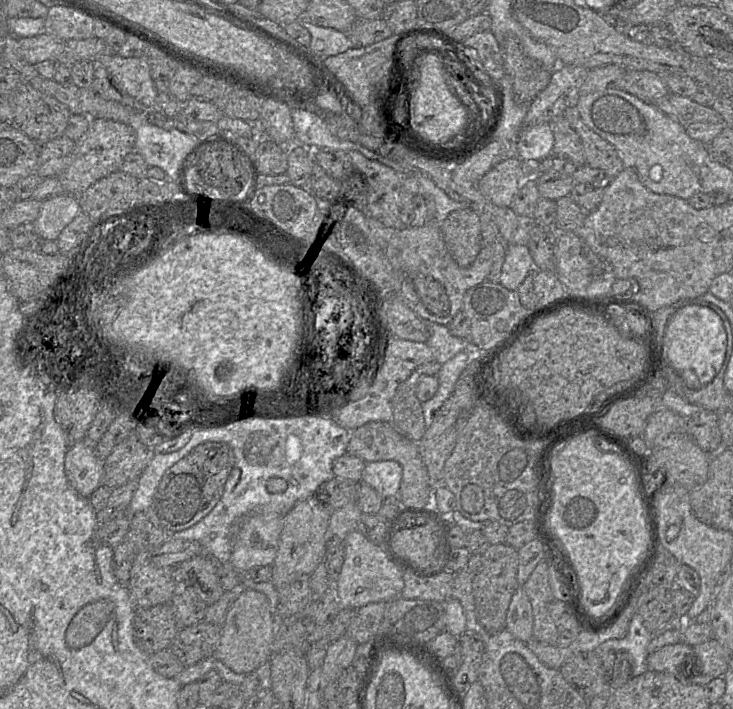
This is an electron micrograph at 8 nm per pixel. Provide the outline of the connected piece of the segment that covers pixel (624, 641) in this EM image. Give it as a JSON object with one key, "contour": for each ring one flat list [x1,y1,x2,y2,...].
{"contour":[[639,613,631,619,627,635,621,639,609,639,598,647,602,655,609,651,626,652,631,657,632,677,639,676,649,670,649,641,651,632,644,626]]}

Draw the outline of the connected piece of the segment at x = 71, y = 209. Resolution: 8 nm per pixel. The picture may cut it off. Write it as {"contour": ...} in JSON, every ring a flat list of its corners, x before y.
{"contour":[[68,193,43,201,38,217,33,222,38,237,56,241,62,230,79,212,78,198]]}

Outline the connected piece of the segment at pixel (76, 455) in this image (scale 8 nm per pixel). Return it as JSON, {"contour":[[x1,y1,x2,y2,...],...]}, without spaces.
{"contour":[[81,440,74,445,70,445,65,456,64,466,70,485,83,497,89,498,103,483,103,460,96,455,94,445,87,440]]}

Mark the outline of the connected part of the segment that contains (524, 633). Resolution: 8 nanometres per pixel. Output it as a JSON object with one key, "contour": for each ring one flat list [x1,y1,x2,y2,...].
{"contour":[[522,587,514,593,506,615,506,629,527,643,533,637,534,616,531,602]]}

